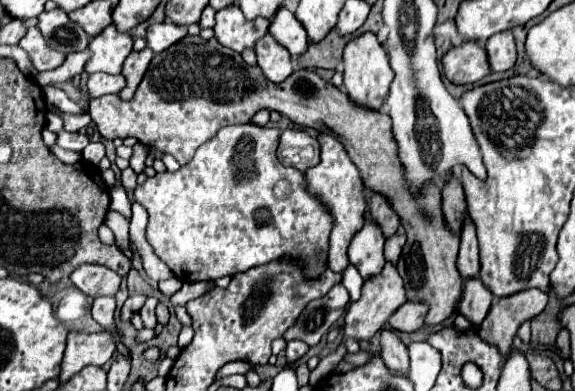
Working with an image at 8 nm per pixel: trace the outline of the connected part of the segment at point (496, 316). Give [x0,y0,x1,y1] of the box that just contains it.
[478,288,548,356]

